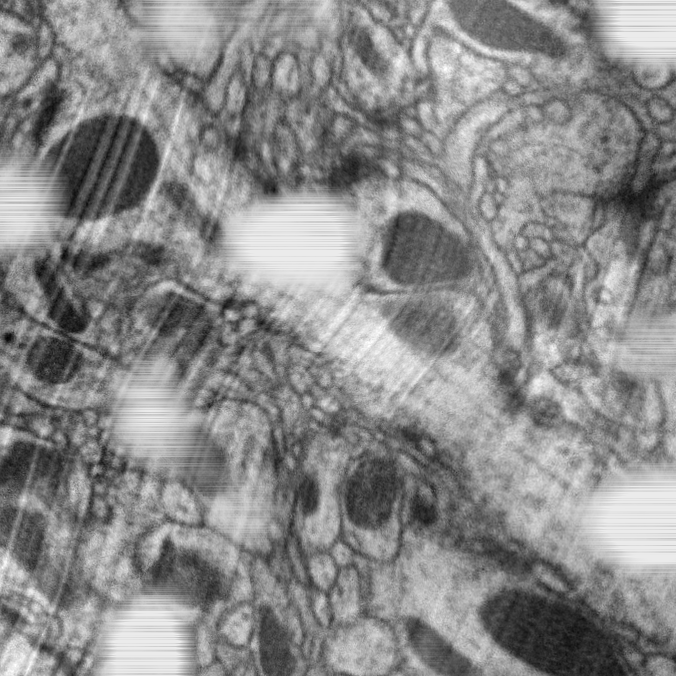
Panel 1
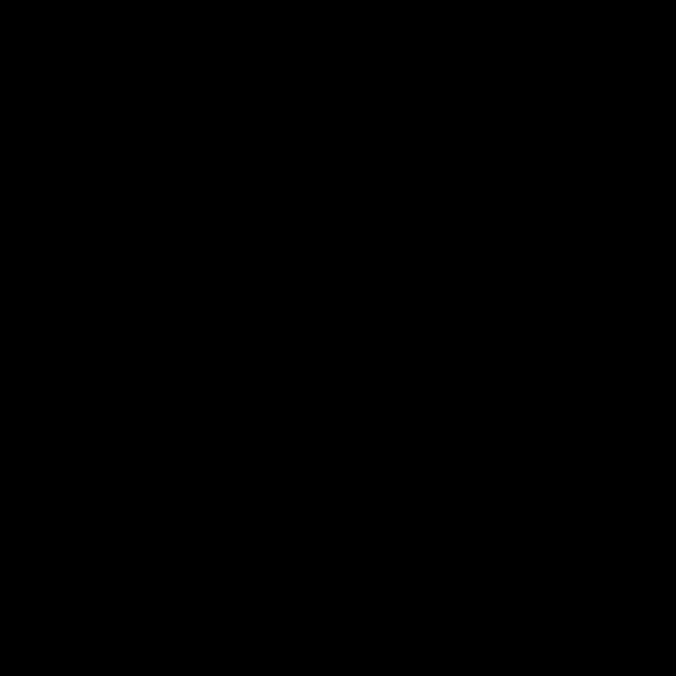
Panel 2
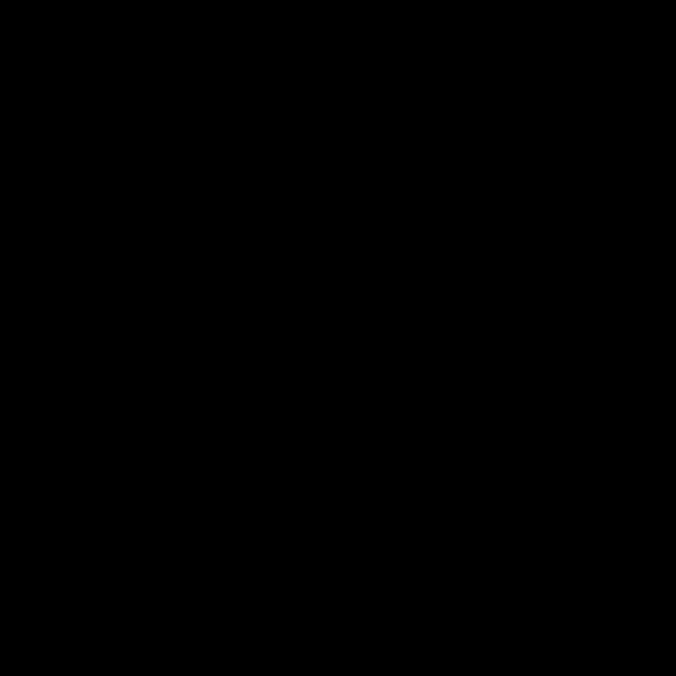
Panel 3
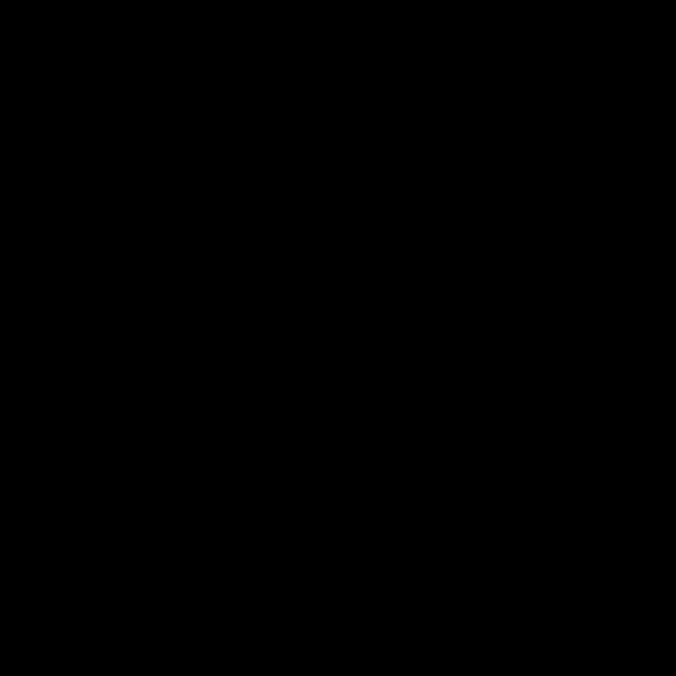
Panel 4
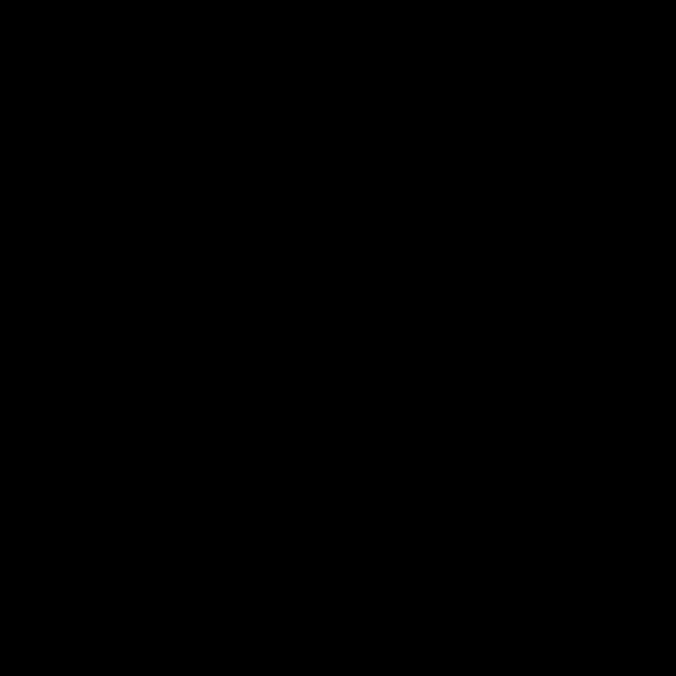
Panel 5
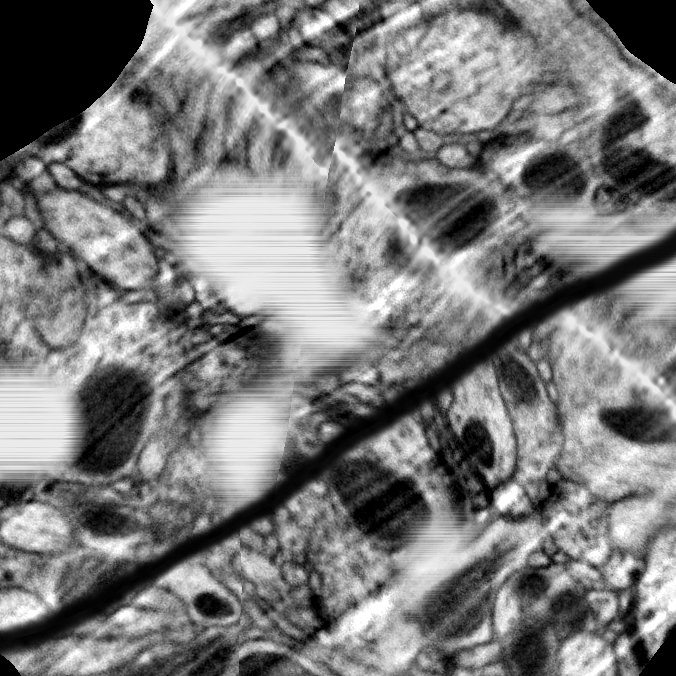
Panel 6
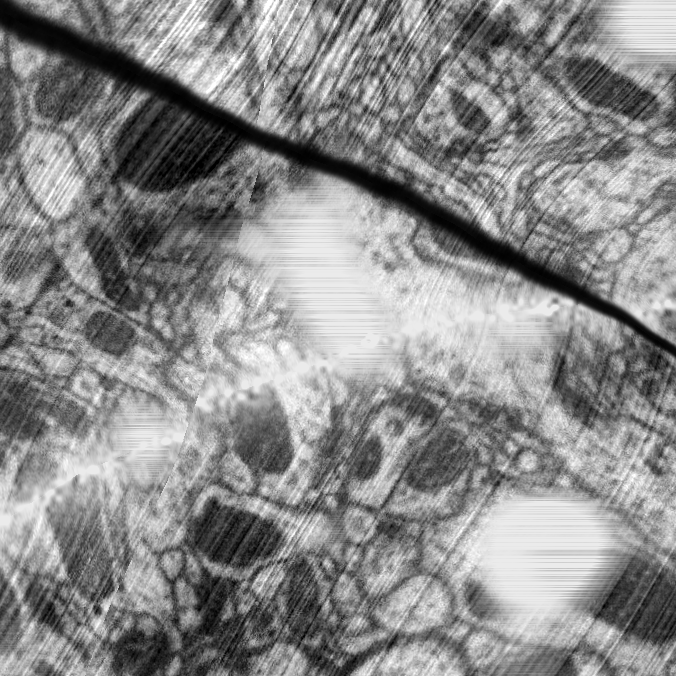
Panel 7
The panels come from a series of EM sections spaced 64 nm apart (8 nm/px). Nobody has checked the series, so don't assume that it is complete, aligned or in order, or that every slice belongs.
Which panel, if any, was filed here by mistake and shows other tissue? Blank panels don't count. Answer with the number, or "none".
none

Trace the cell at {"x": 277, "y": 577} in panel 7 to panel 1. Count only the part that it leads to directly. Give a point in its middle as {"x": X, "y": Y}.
{"x": 235, "y": 629}

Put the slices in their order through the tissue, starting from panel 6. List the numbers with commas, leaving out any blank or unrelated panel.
6, 7, 1

